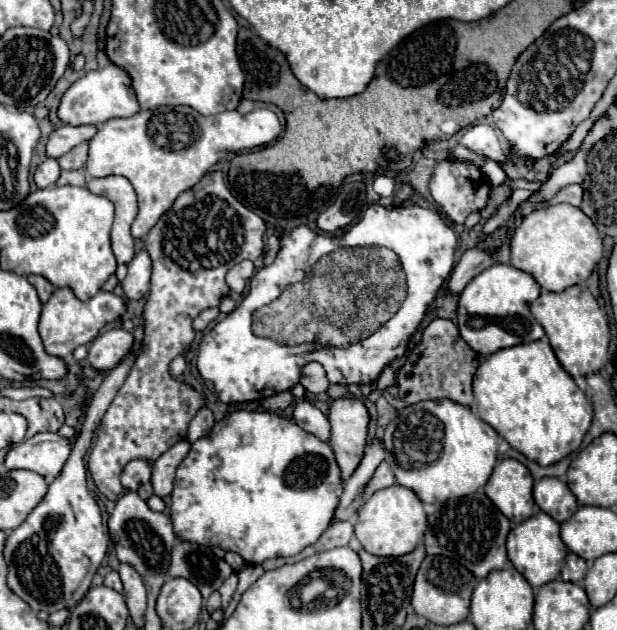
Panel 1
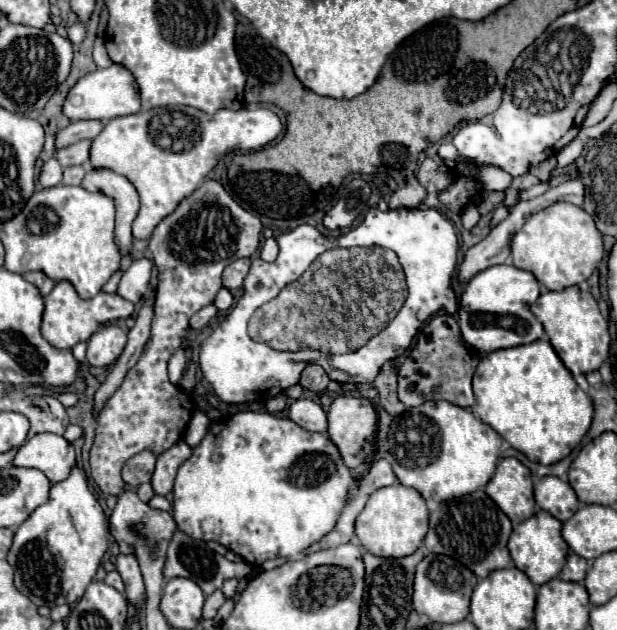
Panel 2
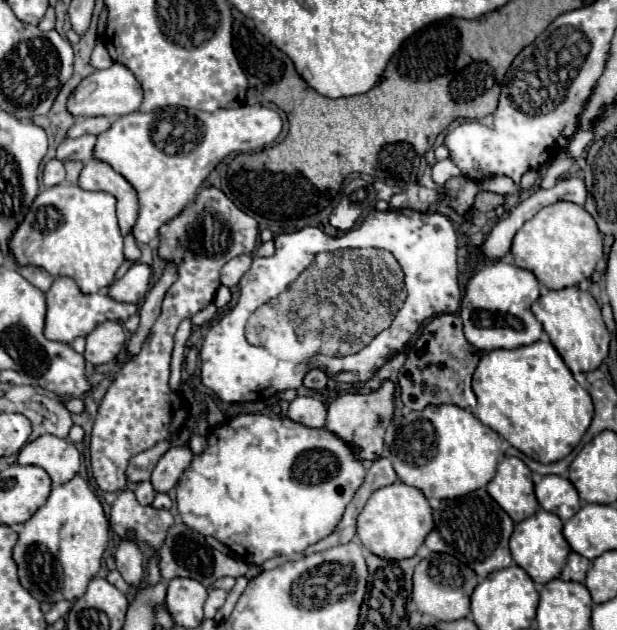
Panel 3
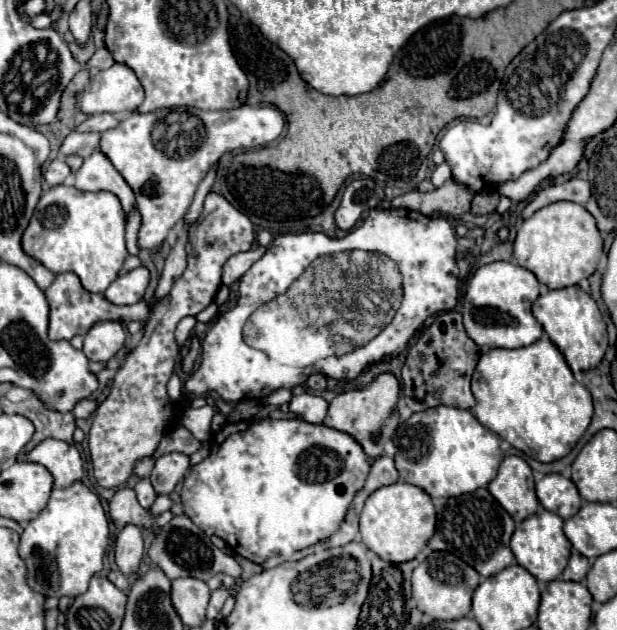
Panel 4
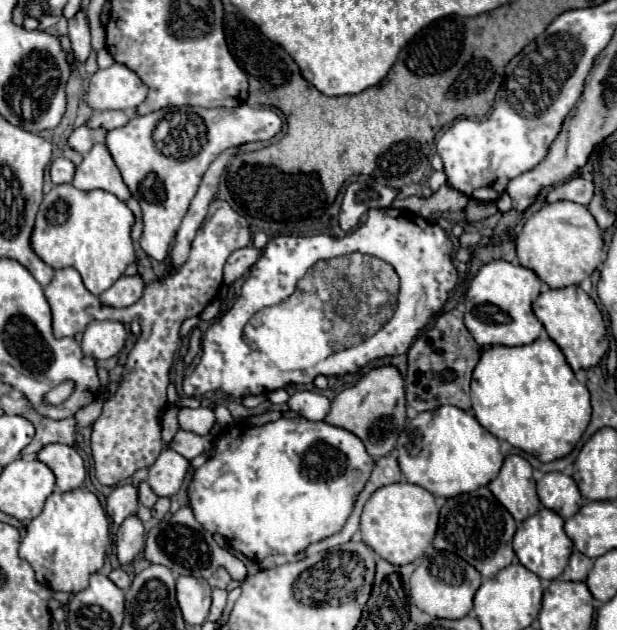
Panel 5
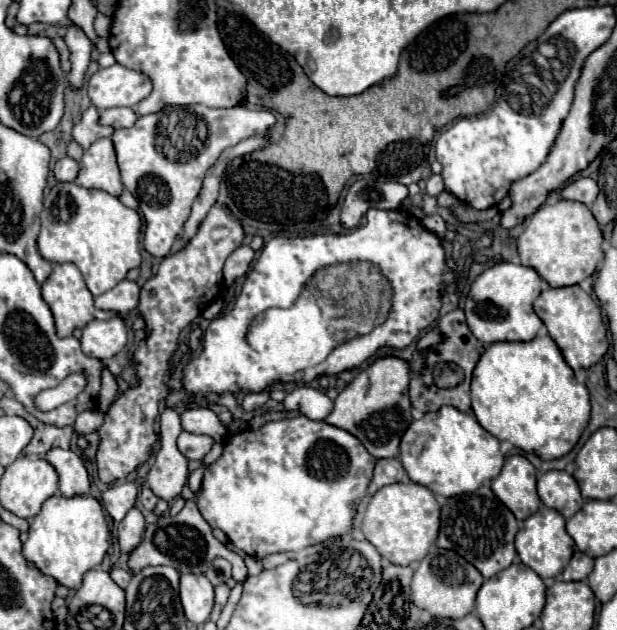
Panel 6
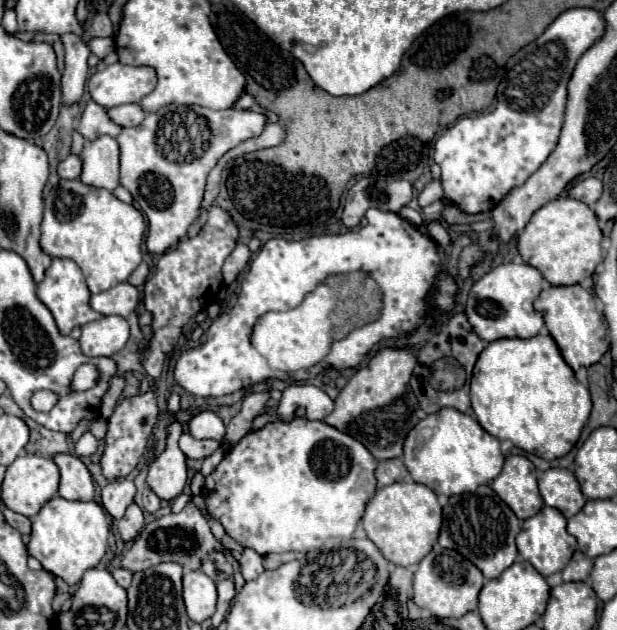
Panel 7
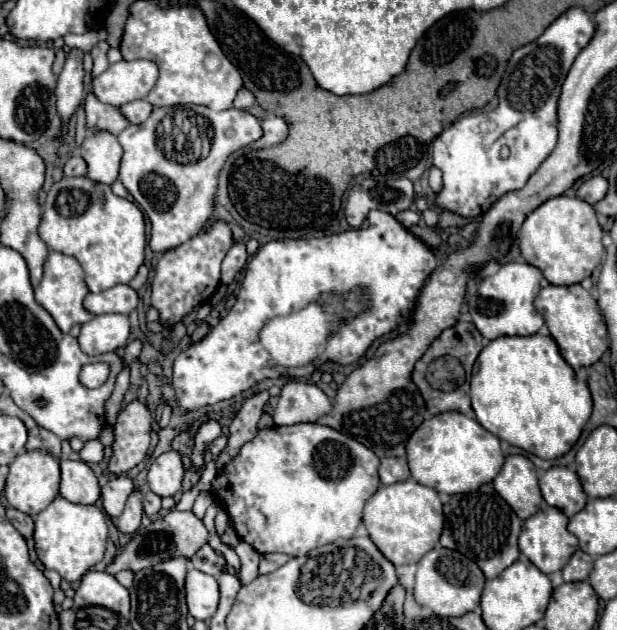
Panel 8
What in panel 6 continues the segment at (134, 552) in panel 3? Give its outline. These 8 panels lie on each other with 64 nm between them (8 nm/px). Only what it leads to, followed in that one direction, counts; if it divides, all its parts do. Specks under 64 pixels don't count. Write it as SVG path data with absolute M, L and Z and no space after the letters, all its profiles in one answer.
M132 508L118 526L118 544L122 554L130 554L140 542L144 534L144 516L138 508Z

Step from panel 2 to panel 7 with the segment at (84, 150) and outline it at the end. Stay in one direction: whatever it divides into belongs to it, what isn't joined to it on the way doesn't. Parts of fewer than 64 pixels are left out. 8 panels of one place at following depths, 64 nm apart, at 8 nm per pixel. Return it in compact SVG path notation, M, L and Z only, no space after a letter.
M88 102L80 122L78 122L78 128L76 128L86 140L96 140L98 136L102 134L108 134L108 136L116 136L120 132L120 126L116 126L114 122L108 122L108 116L106 116L106 108L98 106L96 102Z

